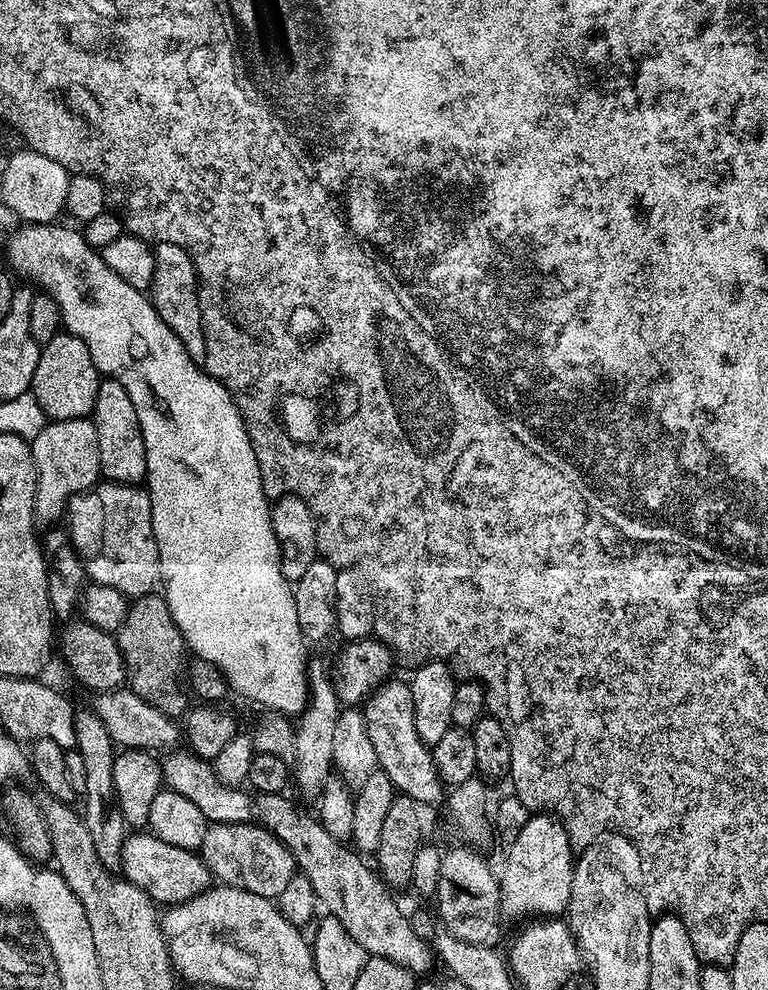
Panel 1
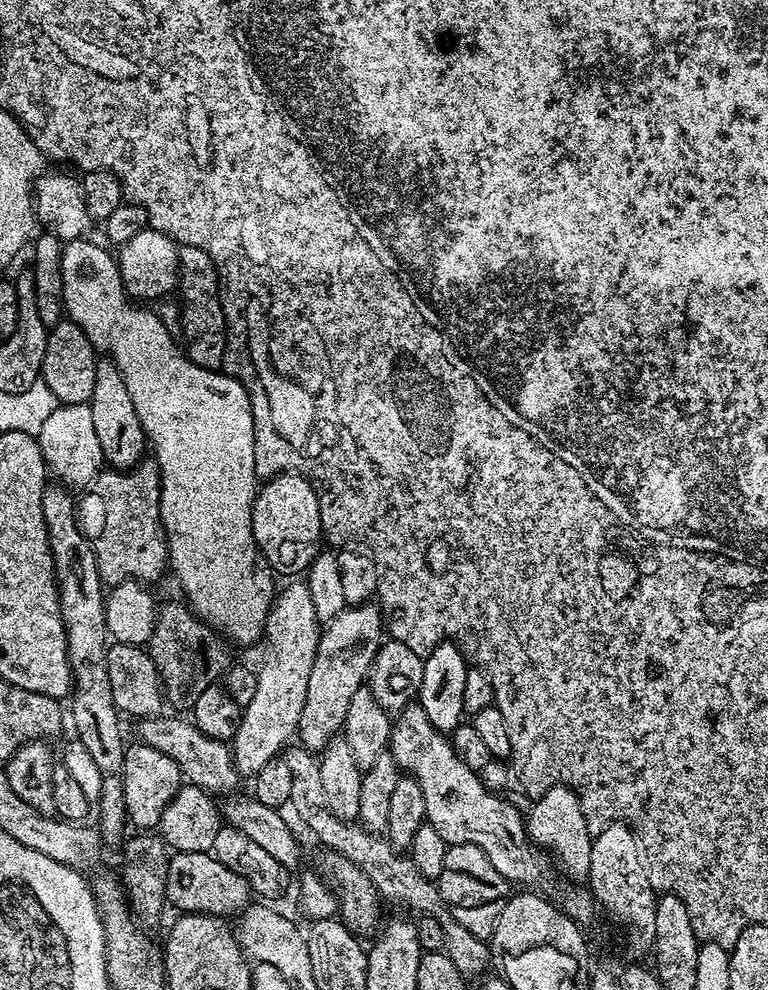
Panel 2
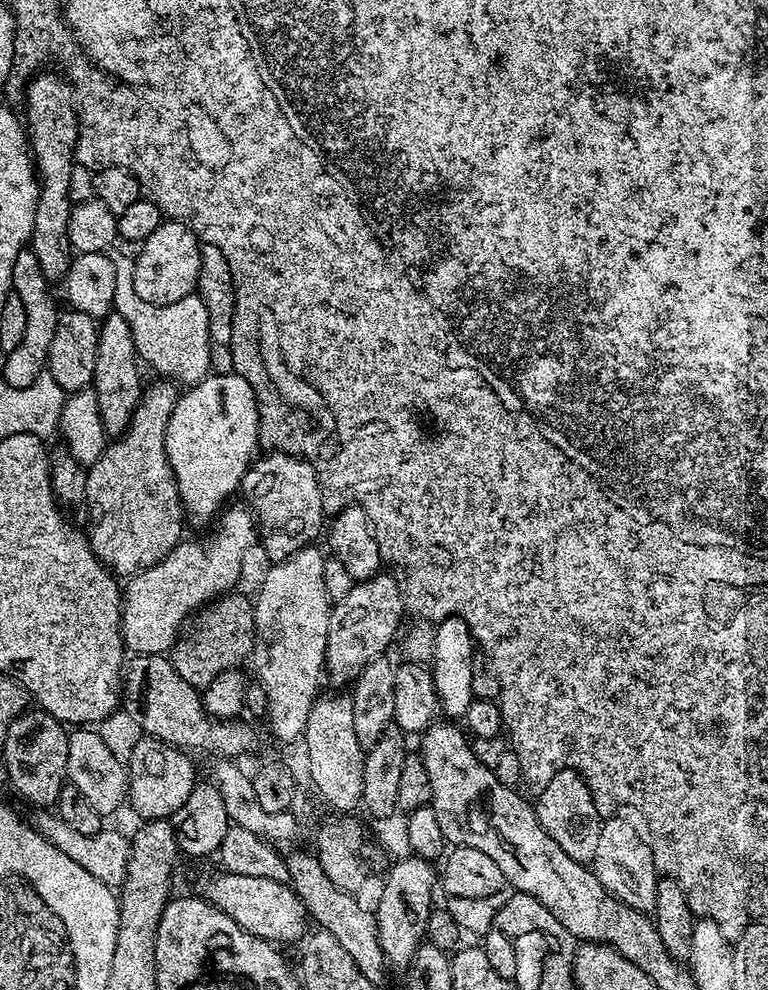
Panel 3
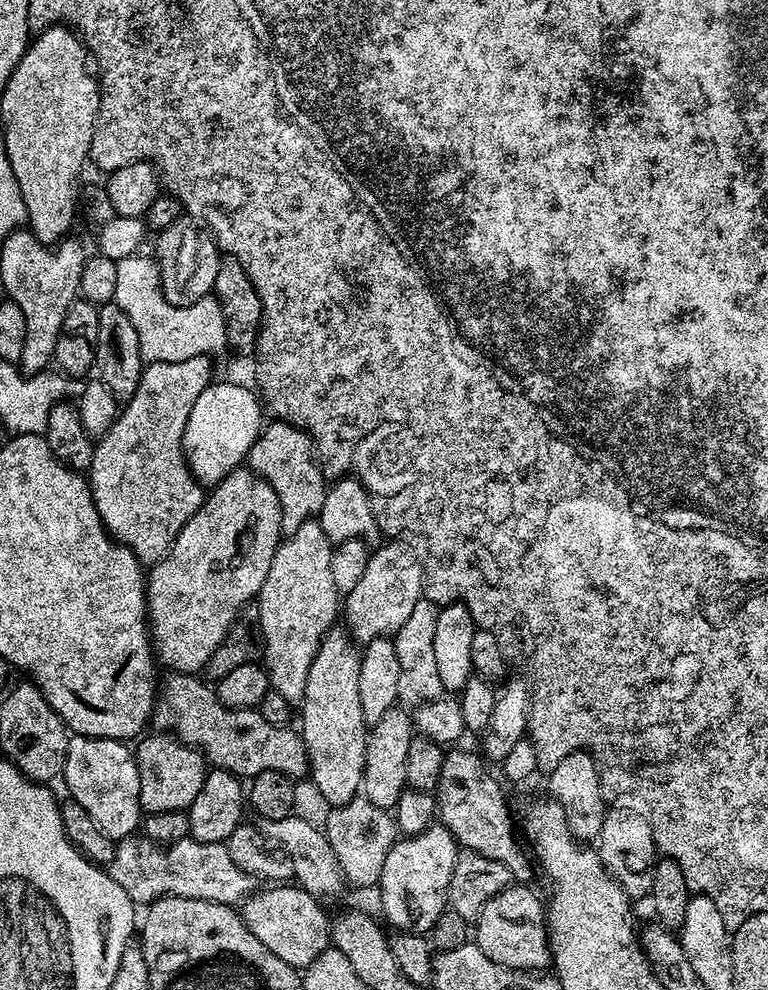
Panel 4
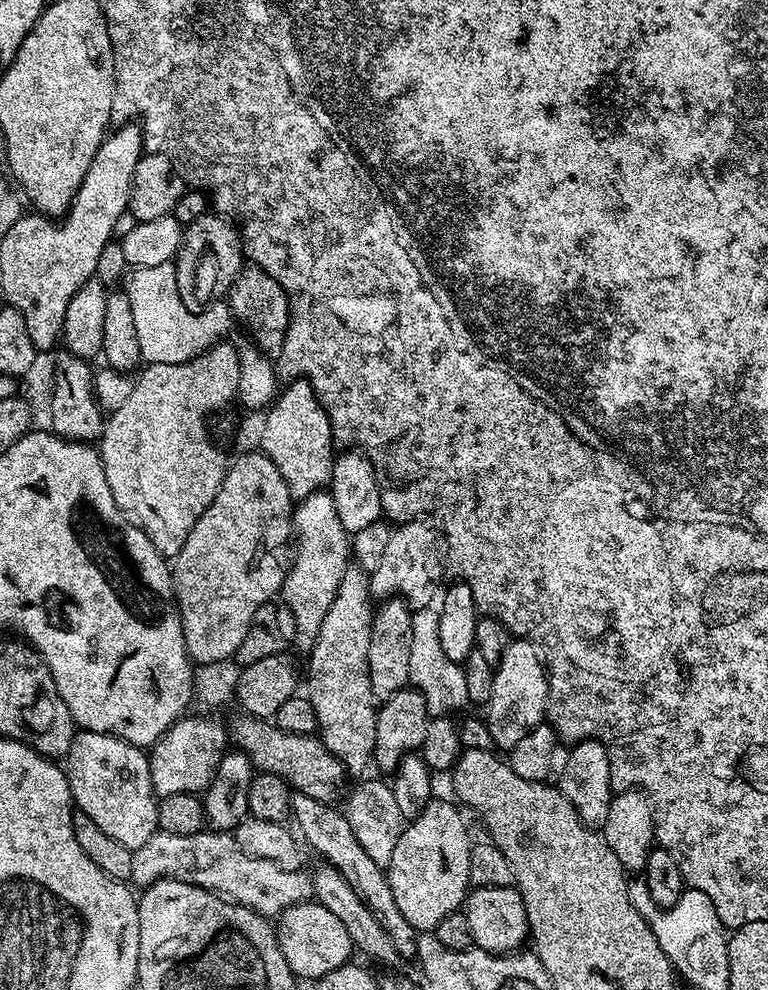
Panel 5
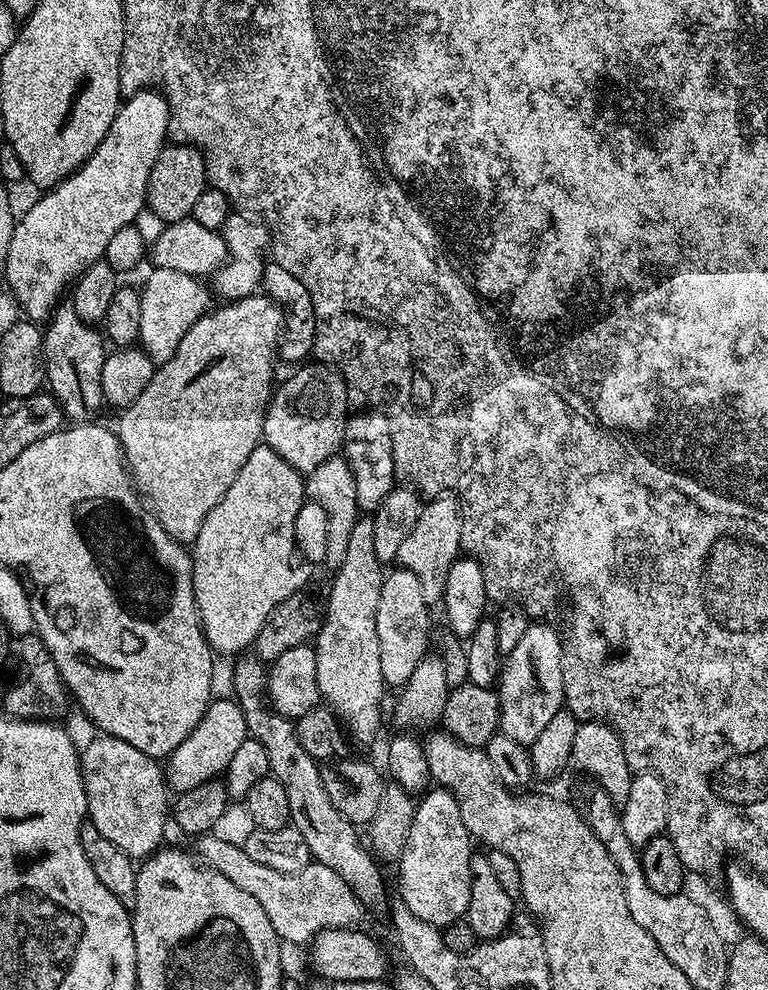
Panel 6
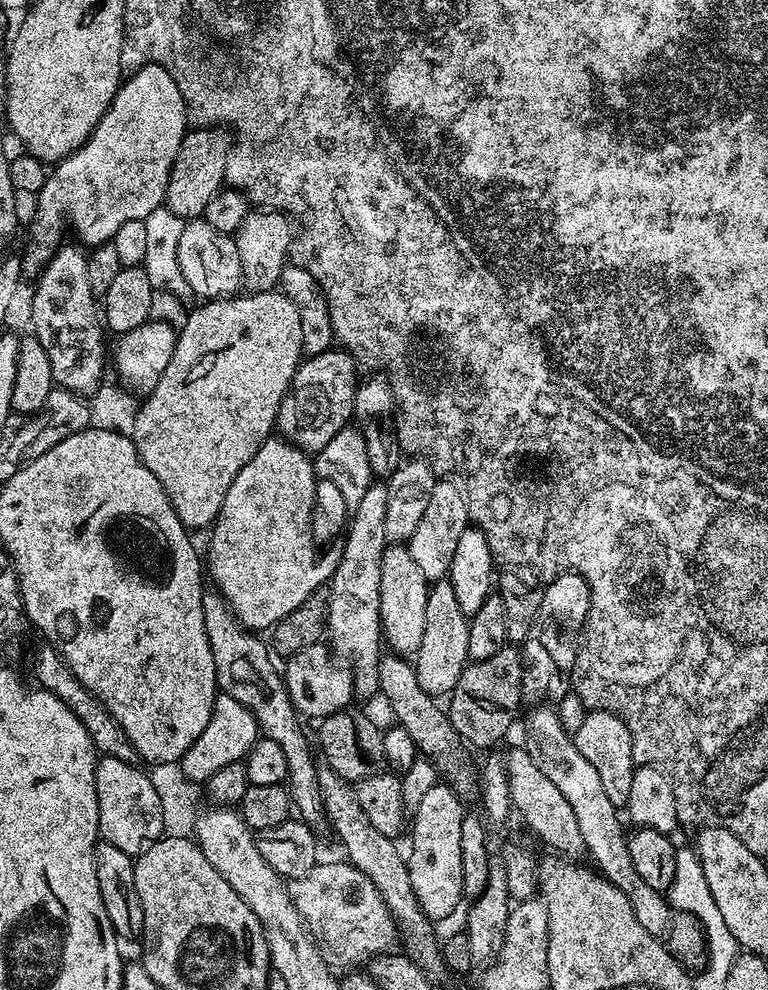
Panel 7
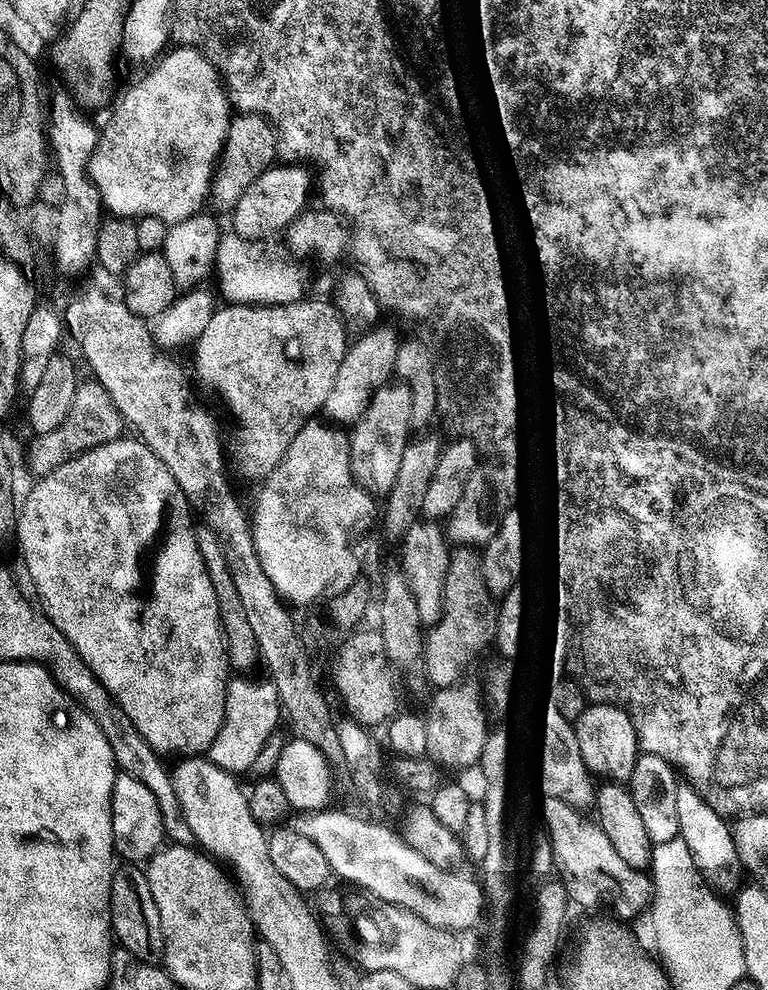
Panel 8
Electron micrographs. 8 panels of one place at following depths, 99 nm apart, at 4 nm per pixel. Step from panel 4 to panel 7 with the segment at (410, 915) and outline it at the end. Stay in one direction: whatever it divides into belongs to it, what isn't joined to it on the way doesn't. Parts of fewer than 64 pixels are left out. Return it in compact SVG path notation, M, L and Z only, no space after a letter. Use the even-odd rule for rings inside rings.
M438 782L418 802L410 820L412 849L407 849L406 859L410 886L414 886L416 901L428 919L433 922L444 920L465 899L462 886L462 822L466 809L460 805L456 792Z

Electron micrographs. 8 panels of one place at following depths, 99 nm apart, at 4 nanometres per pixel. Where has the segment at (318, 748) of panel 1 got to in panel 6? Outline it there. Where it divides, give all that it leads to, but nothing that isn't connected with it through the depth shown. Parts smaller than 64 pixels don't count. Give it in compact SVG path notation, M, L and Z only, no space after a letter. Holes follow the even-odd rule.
M442 494L433 497L432 502L428 501L421 507L418 520L414 524L414 528L410 530L409 536L402 542L396 554L395 563L401 568L410 570L418 578L418 582L422 586L422 598L430 606L443 601L444 591L446 590L446 574L450 574L450 566L461 555L460 547L461 538L461 520L459 503L455 497L448 494Z

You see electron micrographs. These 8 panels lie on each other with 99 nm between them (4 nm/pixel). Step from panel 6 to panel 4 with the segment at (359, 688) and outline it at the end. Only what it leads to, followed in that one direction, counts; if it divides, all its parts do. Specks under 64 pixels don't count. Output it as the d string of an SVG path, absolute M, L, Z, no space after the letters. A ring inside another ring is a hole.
M333 626L320 644L318 654L314 654L314 662L310 662L310 678L306 678L306 694L299 701L299 731L304 737L304 745L308 751L308 767L310 781L316 792L325 800L325 805L337 808L361 795L364 782L364 763L366 762L366 742L370 725L362 718L361 695L358 694L358 670L360 669L360 653L352 633L344 626Z

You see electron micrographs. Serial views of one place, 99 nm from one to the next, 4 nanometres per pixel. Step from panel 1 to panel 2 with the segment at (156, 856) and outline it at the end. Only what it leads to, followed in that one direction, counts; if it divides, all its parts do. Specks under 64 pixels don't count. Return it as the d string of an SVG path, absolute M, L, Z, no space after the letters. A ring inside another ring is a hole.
M177 852L169 855L164 894L167 903L171 907L173 904L180 914L232 918L250 904L246 878L242 878L242 874L234 874L230 866L218 862L211 852Z

